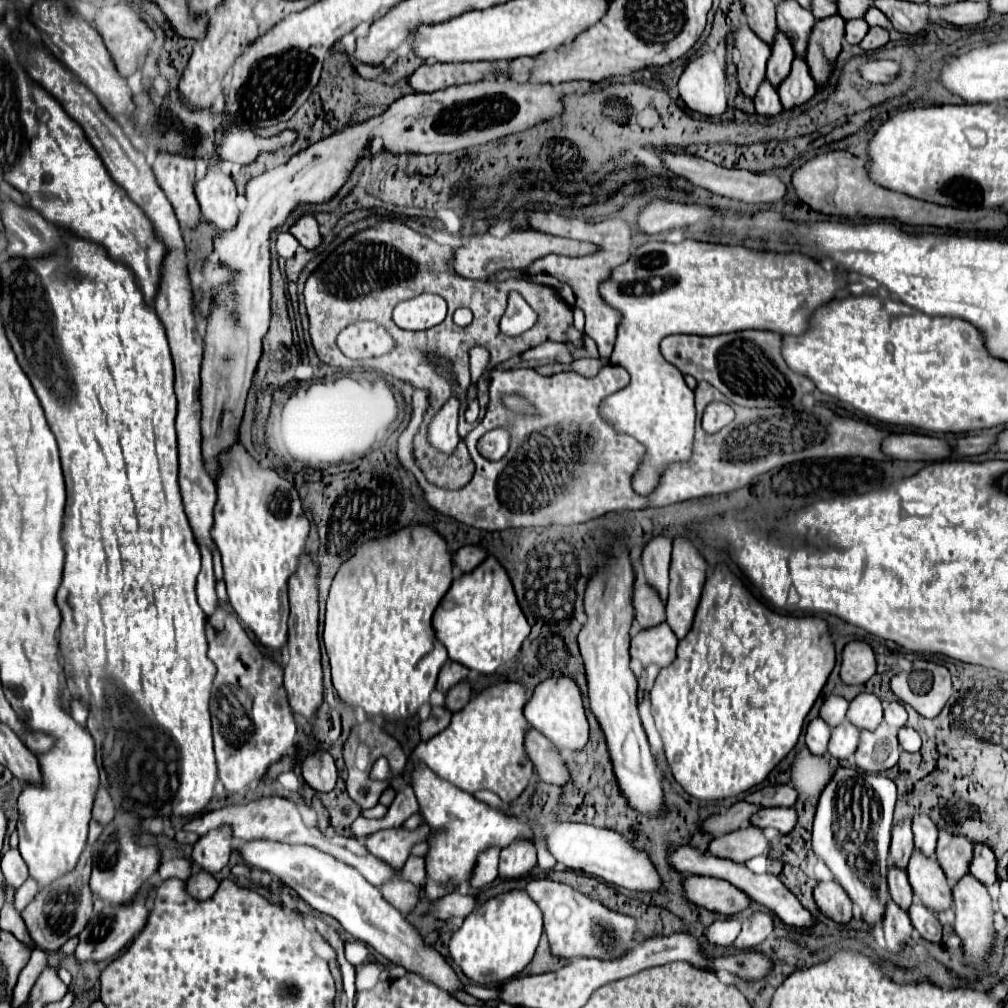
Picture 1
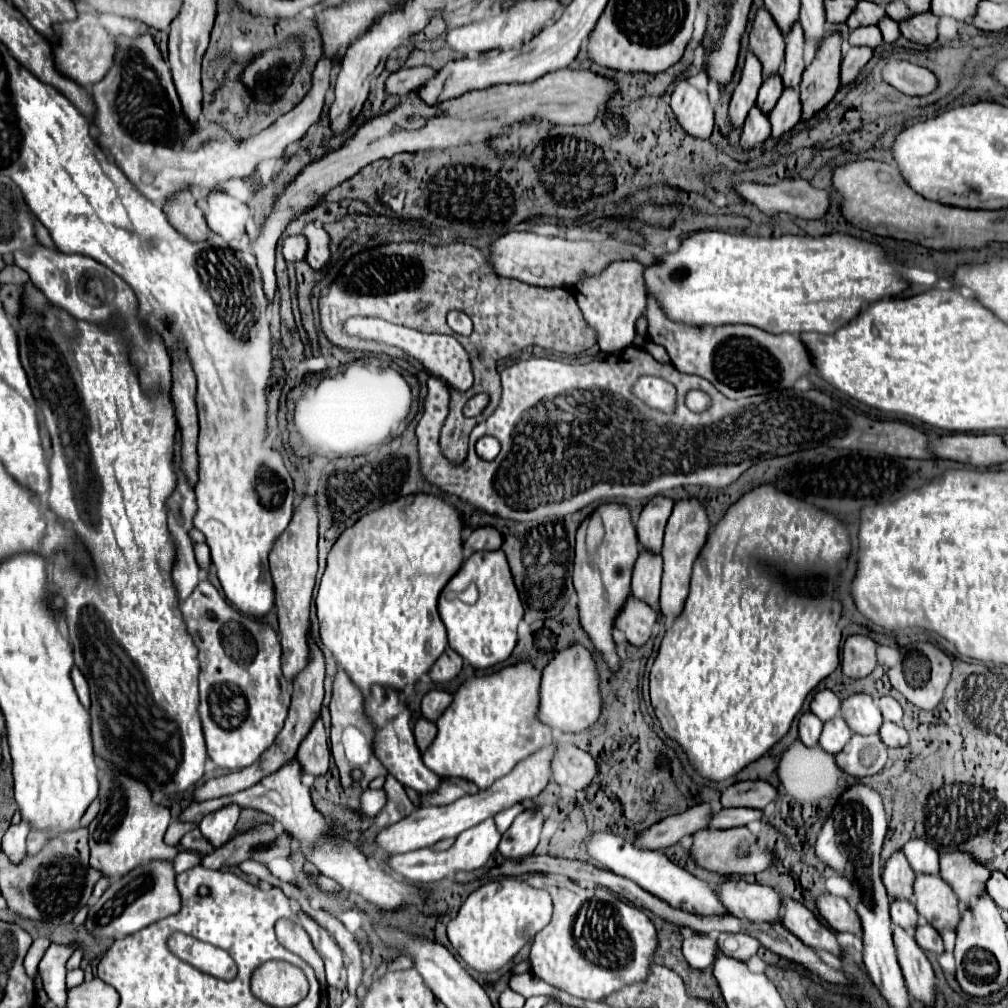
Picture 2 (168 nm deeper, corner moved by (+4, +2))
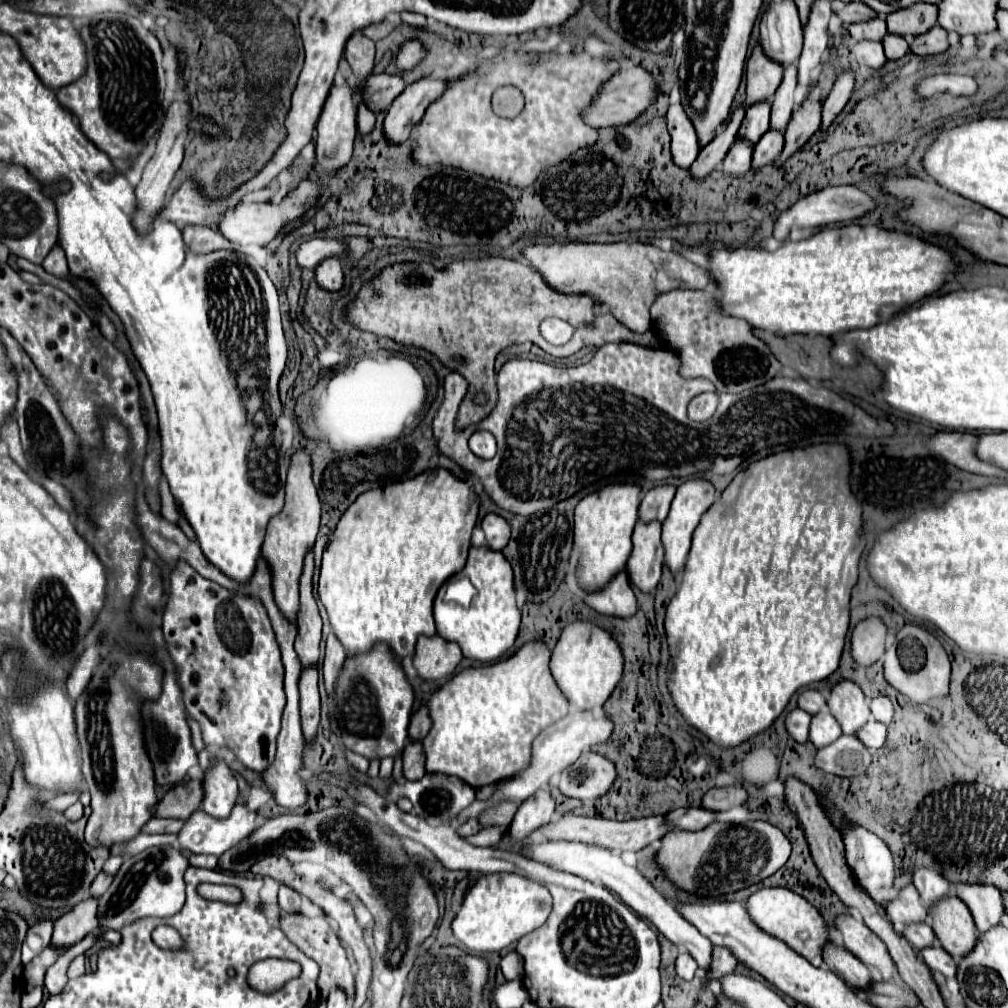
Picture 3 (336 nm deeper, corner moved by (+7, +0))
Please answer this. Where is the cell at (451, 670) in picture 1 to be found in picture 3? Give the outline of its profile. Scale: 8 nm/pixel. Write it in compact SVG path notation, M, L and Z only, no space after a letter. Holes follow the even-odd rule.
M420 636L414 652L414 668L426 680L438 680L452 674L462 660L462 650L456 642L436 636Z

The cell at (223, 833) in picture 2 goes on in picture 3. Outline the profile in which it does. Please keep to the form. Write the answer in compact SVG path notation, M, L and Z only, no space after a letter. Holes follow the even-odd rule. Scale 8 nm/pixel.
M216 758L204 770L202 784L204 784L202 810L216 818L226 818L238 800L236 778L228 764L222 758Z

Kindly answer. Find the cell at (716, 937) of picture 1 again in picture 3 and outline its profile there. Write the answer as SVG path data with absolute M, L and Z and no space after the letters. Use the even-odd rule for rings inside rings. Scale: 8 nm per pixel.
M680 954L676 958L676 974L682 980L692 980L694 974L696 974L696 970L698 970L698 964L696 964L696 960L690 954Z

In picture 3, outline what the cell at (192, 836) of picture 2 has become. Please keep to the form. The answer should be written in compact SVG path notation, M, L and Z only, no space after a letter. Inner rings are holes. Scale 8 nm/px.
M236 802L230 816L224 818L224 820L218 820L214 816L208 816L204 810L196 810L184 824L182 832L178 832L178 842L180 842L180 848L184 850L190 850L194 854L216 854L216 856L222 856L228 848L234 848L240 840L244 840L244 836L250 836L256 826L260 824L260 816L252 810L246 808L246 804L242 802Z

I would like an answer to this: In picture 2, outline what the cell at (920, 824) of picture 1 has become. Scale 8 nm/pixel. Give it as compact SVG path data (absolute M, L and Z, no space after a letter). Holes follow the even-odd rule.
M911 838L903 846L903 852L917 874L939 874L939 852L929 842L923 842L921 838Z

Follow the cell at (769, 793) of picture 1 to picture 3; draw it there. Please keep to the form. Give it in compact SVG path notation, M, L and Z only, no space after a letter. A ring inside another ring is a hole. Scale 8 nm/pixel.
M740 784L738 786L726 786L726 788L712 788L702 796L702 806L706 810L720 812L720 810L730 810L734 806L744 804L746 798L748 798L748 794Z

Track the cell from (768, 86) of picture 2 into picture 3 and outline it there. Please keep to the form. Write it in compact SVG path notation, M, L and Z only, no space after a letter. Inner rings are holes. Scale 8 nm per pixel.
M760 102L750 108L746 108L744 120L740 124L740 132L736 134L738 140L748 140L750 144L756 144L764 132L768 132L768 122L770 122L770 104Z

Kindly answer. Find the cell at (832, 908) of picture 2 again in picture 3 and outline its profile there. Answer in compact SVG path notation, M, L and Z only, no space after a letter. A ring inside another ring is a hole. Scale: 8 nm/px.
M838 916L836 926L842 932L844 948L864 964L878 968L886 982L898 974L894 960L888 956L886 944L860 918Z

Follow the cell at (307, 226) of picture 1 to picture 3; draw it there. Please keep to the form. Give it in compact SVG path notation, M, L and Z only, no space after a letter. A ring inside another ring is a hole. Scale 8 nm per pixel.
M324 260L316 270L316 282L326 292L340 292L344 288L344 274L338 260Z

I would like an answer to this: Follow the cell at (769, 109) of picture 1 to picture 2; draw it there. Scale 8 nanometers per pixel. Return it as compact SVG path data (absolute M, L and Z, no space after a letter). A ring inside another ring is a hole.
M753 106L749 110L749 116L743 124L743 136L741 136L741 146L751 148L759 142L765 142L771 136L771 122L769 116L759 110L759 106Z

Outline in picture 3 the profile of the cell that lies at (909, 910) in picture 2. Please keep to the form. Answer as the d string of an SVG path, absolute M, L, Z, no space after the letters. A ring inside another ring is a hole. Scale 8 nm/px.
M908 924L908 926L904 926L904 938L910 940L916 950L928 948L936 942L936 936L934 936L934 930L930 924Z

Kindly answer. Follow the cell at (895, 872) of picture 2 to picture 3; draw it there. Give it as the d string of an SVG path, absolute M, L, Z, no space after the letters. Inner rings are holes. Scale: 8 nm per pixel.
M908 884L890 904L886 904L886 912L890 920L902 928L910 922L924 922L928 916L928 910L922 906L920 896L912 884Z

